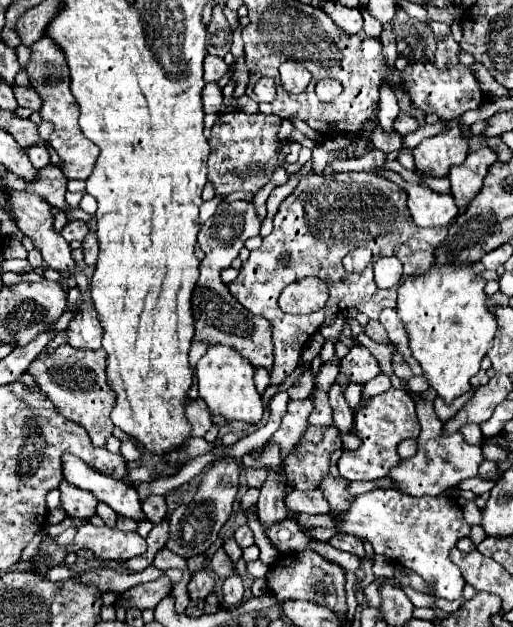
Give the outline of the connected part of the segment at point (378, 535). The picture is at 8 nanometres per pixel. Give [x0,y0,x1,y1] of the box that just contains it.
[330,489,470,599]

